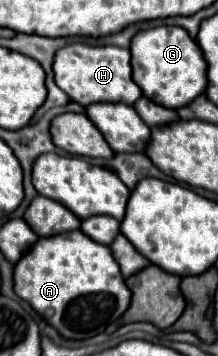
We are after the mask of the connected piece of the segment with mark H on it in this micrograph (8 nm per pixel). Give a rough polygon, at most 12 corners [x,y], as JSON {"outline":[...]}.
{"outline":[[68,44],[54,80],[80,106],[134,104],[130,50]]}

